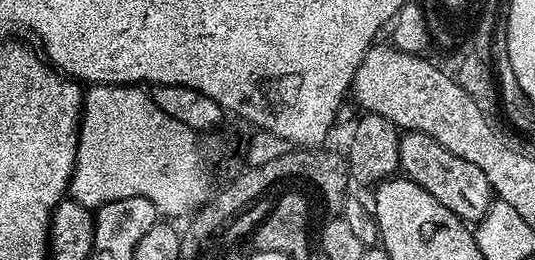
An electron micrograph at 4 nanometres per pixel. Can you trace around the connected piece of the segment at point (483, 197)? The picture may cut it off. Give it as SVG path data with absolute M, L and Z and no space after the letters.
M406 131L402 135L399 142L399 168L408 179L423 186L423 190L427 190L427 194L431 194L435 202L443 202L443 206L447 206L451 214L466 222L484 221L490 206L495 203L493 187L487 182L487 174L483 174L479 166L467 162L467 158L451 154L451 150L422 132Z

